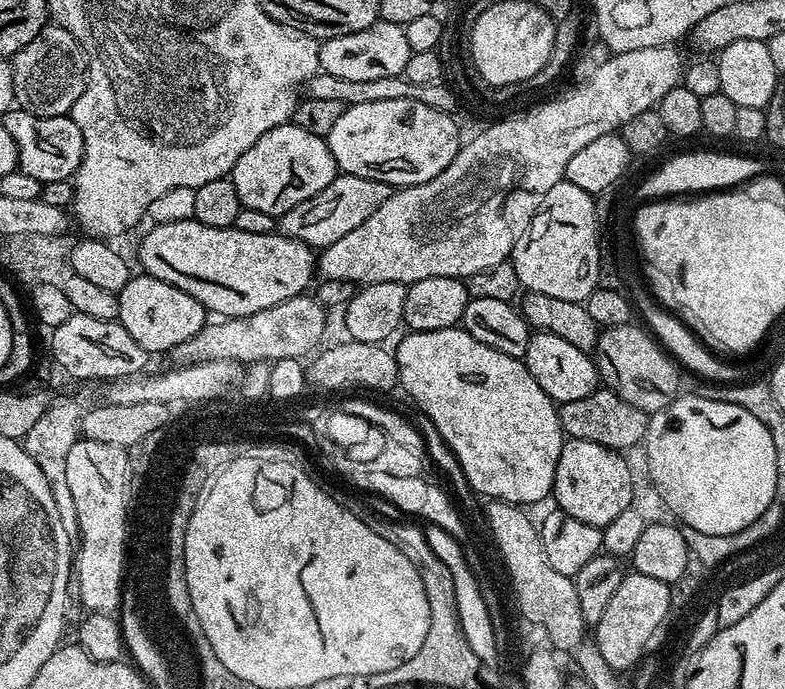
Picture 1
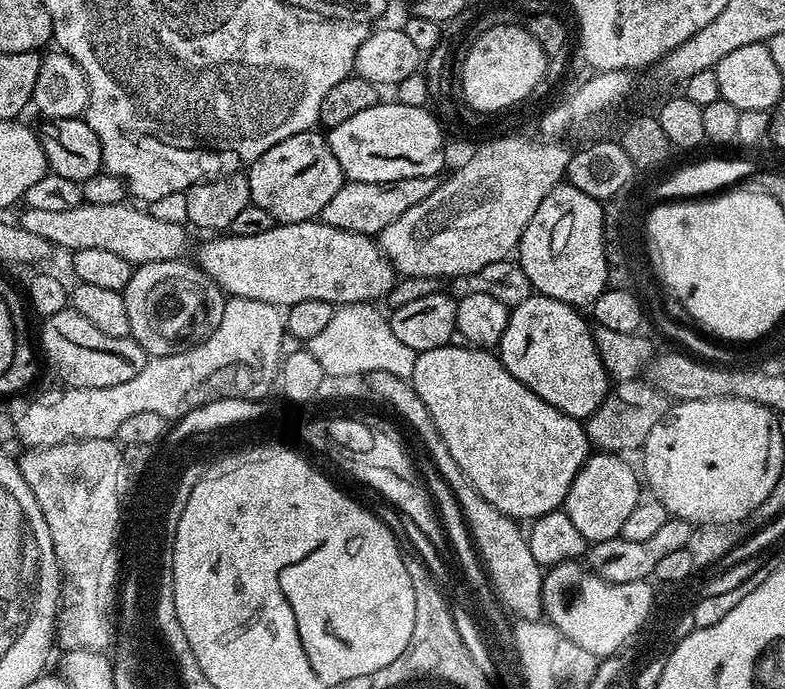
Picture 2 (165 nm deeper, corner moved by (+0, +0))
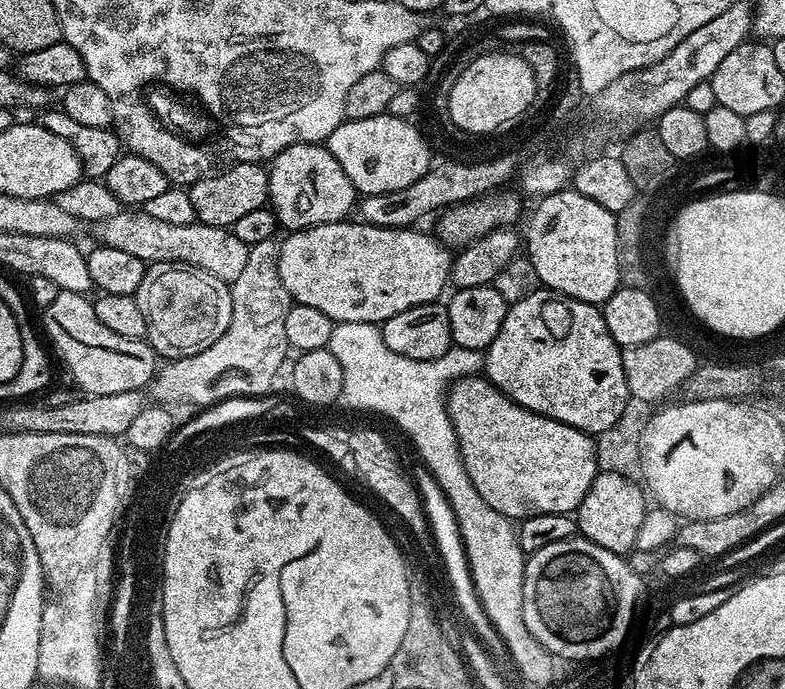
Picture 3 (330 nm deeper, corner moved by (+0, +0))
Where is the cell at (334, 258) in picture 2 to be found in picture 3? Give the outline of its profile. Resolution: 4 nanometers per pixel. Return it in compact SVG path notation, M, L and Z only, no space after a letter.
M343 219L333 224L319 224L313 228L302 228L299 232L285 235L284 241L282 239L279 241L276 269L282 278L282 286L286 286L286 290L290 293L295 303L314 306L314 310L322 310L322 314L326 314L336 324L362 322L363 324L380 326L383 325L385 320L394 318L394 314L402 314L402 310L410 310L414 306L431 304L441 299L440 295L443 294L444 287L447 289L452 279L453 253L450 251L449 245L440 243L435 235L429 234L427 236L424 232L415 232L417 229L412 226L406 228L383 228L382 226L374 226L363 222L348 223L347 219Z

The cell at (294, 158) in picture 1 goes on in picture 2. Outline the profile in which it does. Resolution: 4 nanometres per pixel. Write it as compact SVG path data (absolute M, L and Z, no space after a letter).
M309 130L294 134L293 137L271 146L270 150L266 150L257 160L247 165L246 175L252 204L260 207L266 215L273 216L276 224L297 224L303 220L317 219L326 202L330 202L330 198L334 198L334 194L338 194L338 190L346 182L344 172L338 166L338 158L334 158L327 139L318 133L319 131Z

